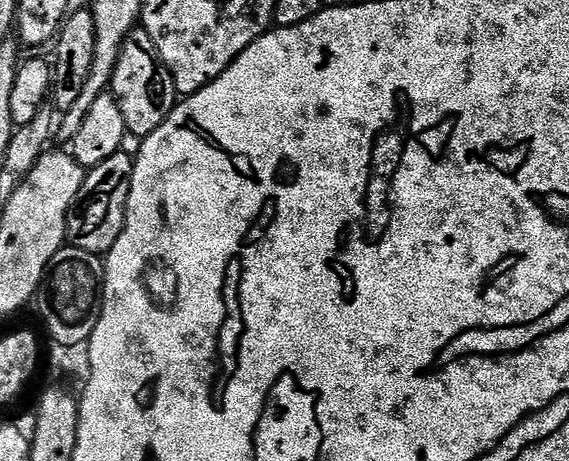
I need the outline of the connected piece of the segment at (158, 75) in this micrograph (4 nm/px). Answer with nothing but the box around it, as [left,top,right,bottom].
[110,30,178,140]

